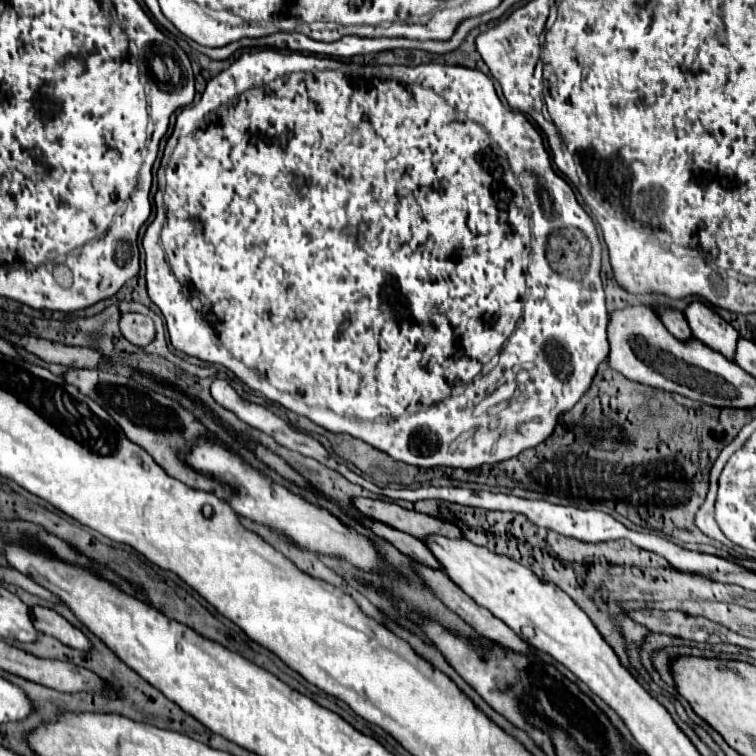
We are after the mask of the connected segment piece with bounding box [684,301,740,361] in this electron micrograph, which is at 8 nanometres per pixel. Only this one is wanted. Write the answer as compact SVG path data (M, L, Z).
M698 301L690 303L688 309L684 311L684 315L698 341L702 341L710 349L714 349L720 355L734 361L736 343L738 343L740 335L730 323L726 323L720 315L716 315L708 305L698 303Z

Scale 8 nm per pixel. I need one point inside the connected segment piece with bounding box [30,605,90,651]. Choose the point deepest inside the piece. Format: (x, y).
(46, 620)

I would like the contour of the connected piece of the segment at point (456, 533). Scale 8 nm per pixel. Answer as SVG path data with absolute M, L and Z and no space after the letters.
M354 497L352 505L356 507L356 511L360 511L366 517L374 517L376 521L382 521L398 531L410 533L418 539L428 537L430 533L438 533L438 535L446 535L450 539L454 537L462 537L460 529L454 523L418 513L418 511L408 511L396 503L384 501L384 499L368 499L368 497Z

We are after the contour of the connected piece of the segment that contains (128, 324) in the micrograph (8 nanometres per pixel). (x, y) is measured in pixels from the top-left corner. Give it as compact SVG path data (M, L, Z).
M124 313L120 317L120 331L130 343L134 343L138 347L150 345L156 337L152 319L146 315L138 315L138 313Z

